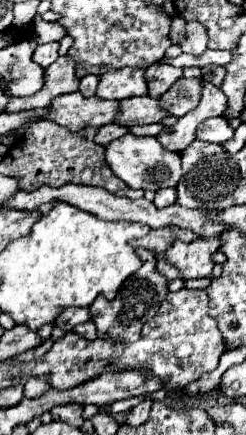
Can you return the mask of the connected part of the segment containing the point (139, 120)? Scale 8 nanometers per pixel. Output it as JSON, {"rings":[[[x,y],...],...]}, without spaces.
{"rings":[[[149,95],[123,99],[119,101],[119,107],[121,107],[121,115],[117,115],[117,125],[121,127],[159,123],[163,117],[169,115],[159,107],[159,99],[153,99]]]}

